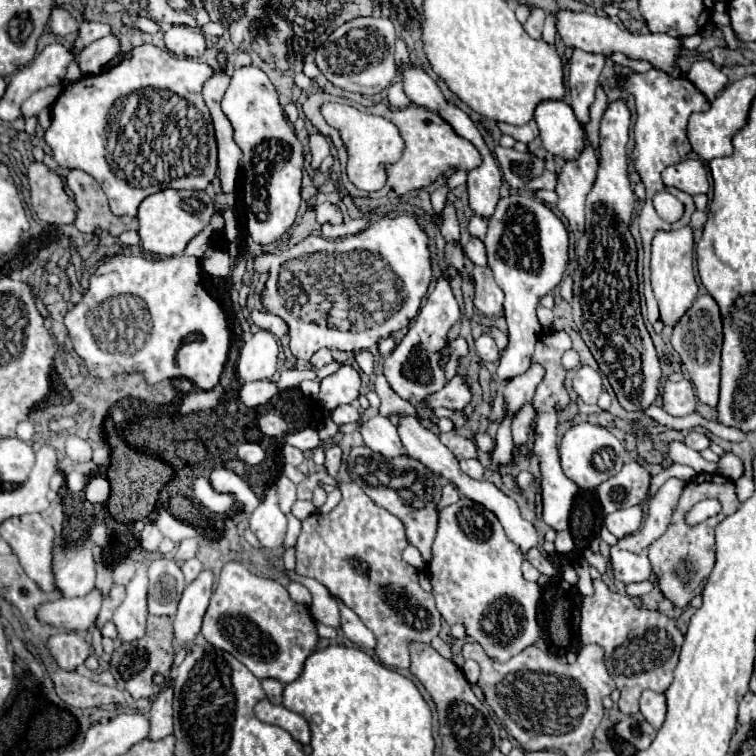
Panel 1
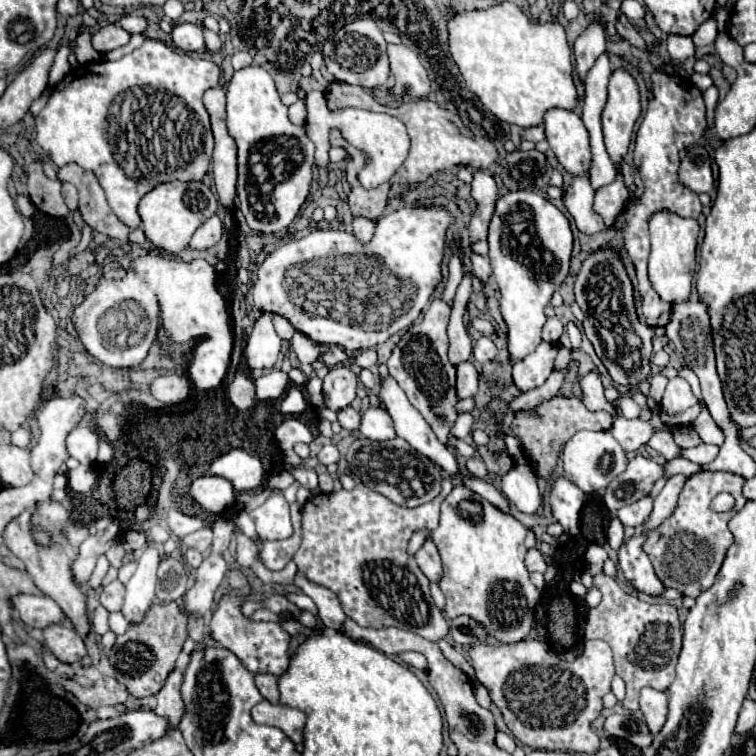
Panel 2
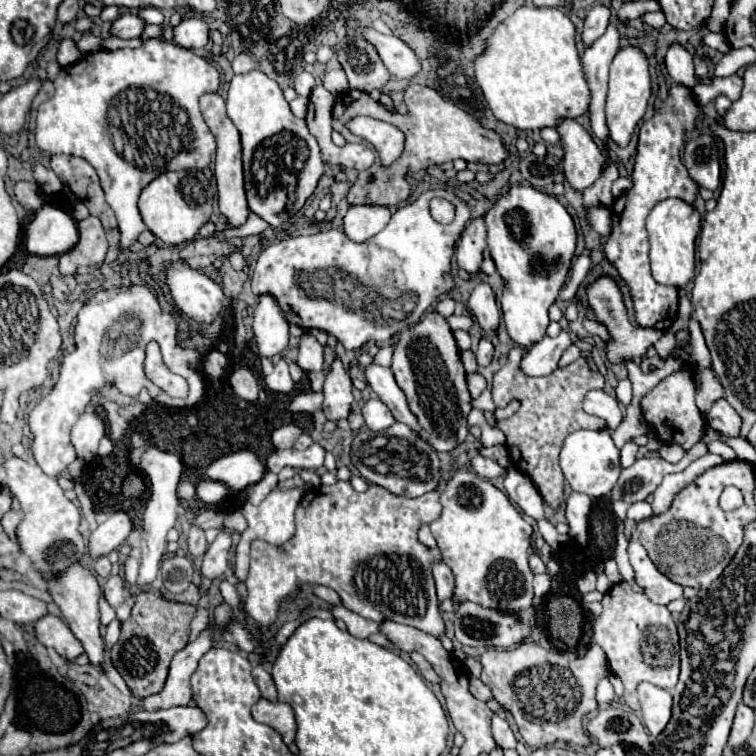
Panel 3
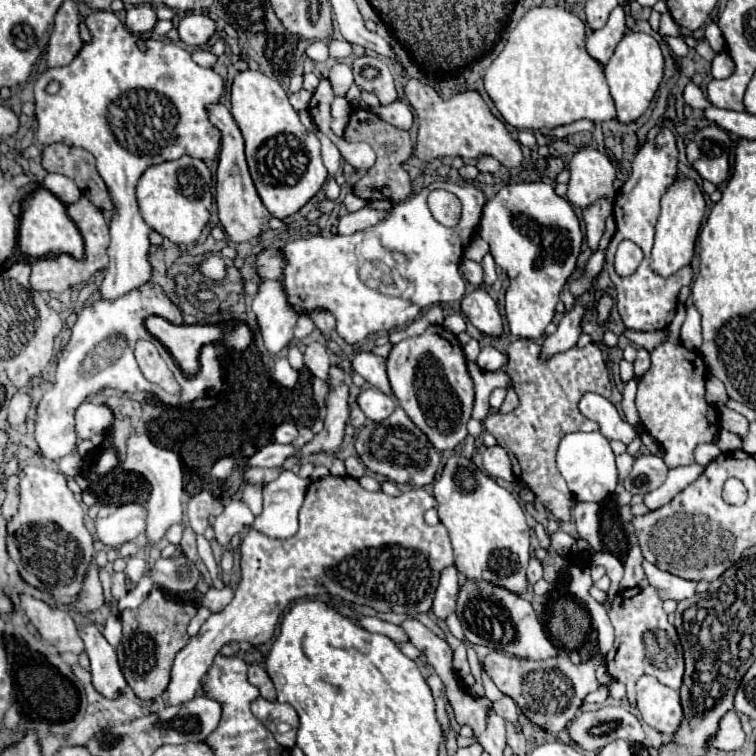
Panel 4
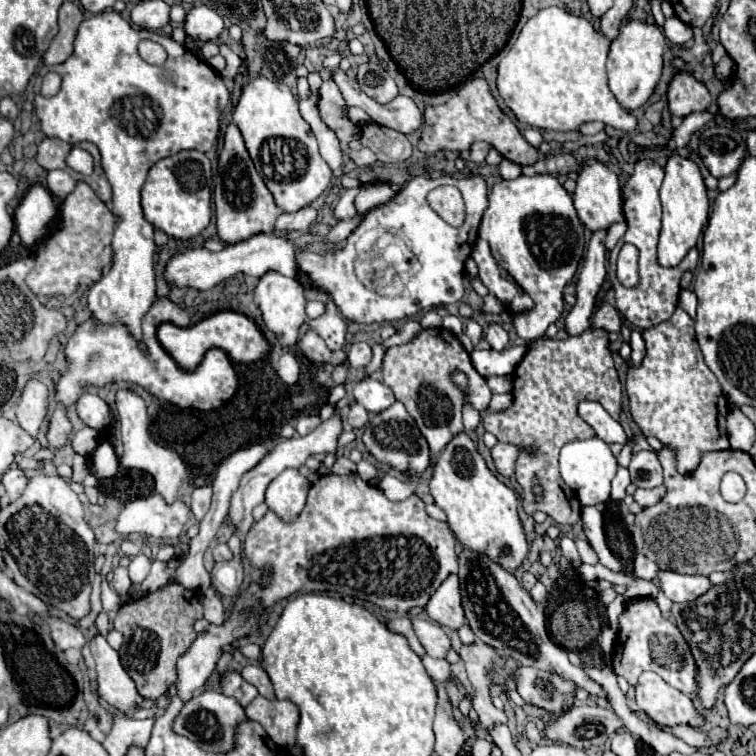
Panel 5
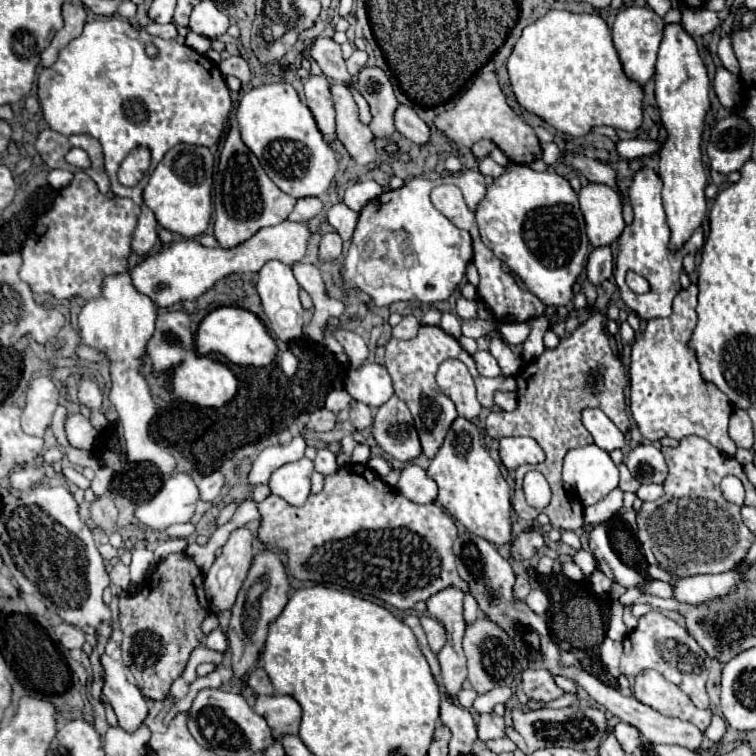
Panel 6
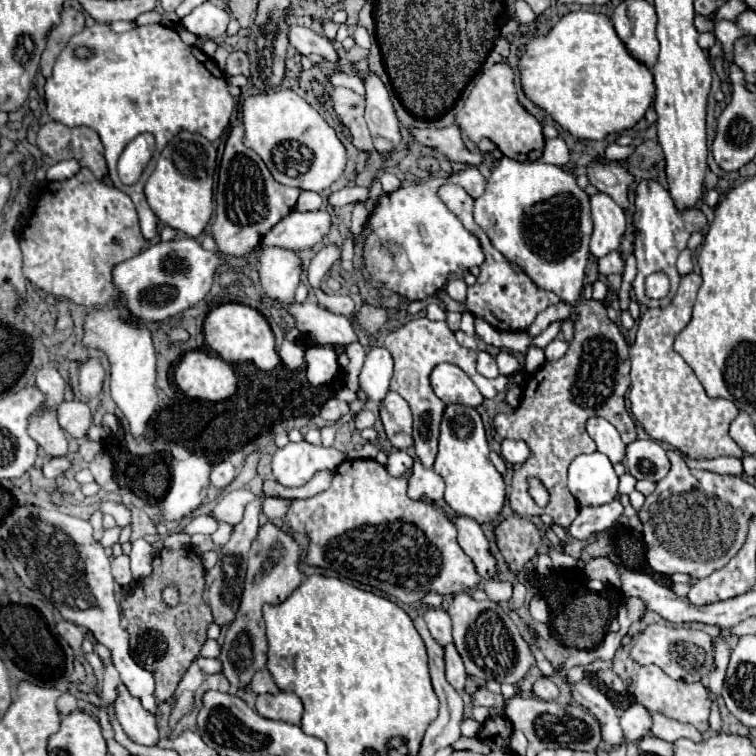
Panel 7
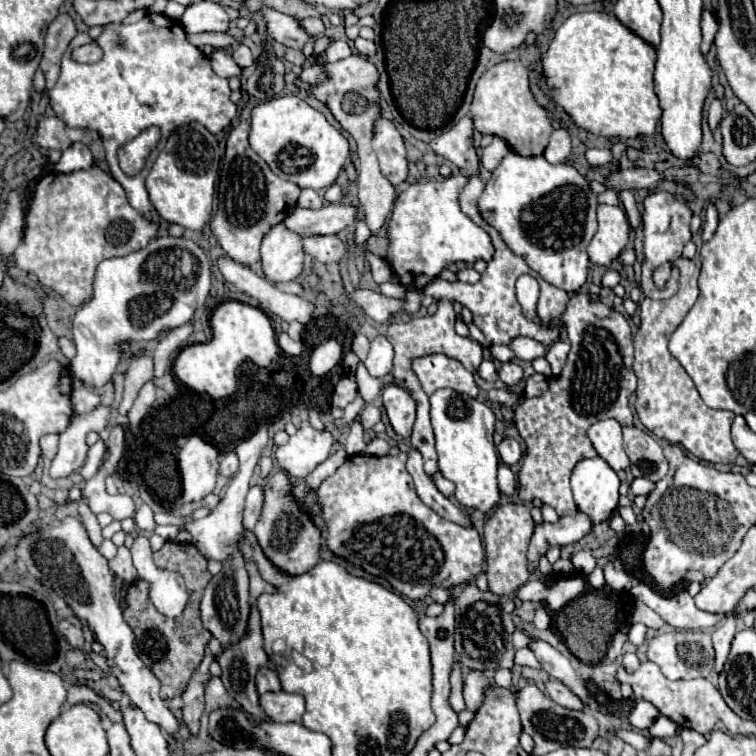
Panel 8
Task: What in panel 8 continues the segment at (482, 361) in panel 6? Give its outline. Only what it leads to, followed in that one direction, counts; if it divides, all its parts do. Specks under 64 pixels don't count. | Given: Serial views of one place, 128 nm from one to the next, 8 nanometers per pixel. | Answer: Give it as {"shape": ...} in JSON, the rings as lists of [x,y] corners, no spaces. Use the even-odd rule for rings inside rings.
{"shape":[[[484,360],[484,362],[480,364],[480,368],[478,368],[478,374],[480,374],[480,378],[484,378],[484,380],[490,380],[490,382],[498,380],[496,364],[494,364],[492,360]]]}

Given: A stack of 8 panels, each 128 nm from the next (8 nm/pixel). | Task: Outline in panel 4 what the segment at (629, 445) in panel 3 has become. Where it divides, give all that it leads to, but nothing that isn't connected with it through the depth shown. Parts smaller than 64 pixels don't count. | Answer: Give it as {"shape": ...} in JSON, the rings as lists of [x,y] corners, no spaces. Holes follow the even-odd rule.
{"shape":[[[628,452],[616,456],[616,466],[618,466],[618,474],[620,474],[620,480],[626,478],[626,474],[630,474],[632,470],[632,464],[634,464],[634,456],[630,456]]]}

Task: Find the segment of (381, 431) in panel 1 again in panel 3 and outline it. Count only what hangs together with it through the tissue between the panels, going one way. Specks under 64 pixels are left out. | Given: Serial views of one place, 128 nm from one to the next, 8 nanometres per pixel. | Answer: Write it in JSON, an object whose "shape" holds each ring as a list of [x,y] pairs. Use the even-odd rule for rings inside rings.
{"shape":[[[368,400],[362,406],[362,414],[366,420],[366,426],[374,432],[382,432],[386,428],[390,428],[394,424],[394,416],[390,414],[390,410],[386,408],[386,404],[382,400]]]}

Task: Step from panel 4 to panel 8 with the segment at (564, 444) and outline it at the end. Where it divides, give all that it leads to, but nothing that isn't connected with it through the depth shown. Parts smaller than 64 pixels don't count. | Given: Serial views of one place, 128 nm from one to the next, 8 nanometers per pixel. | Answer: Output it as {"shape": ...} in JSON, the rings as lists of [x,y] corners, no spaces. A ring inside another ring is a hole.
{"shape":[[[604,458],[580,460],[572,470],[570,484],[578,510],[588,514],[594,524],[604,522],[618,508],[620,480]]]}

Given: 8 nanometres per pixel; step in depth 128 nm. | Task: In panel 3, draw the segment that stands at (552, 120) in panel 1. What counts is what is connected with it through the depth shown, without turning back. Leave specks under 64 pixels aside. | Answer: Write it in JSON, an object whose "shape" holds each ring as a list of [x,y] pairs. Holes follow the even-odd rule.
{"shape":[[[564,118],[556,126],[564,150],[564,176],[572,188],[584,190],[592,186],[602,172],[604,152],[592,136],[572,118]]]}

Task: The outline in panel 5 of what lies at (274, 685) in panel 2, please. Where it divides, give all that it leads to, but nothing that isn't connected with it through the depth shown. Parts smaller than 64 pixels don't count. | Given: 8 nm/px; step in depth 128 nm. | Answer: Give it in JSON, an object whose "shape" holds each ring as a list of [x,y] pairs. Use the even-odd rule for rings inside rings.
{"shape":[[[248,664],[248,666],[242,670],[242,678],[244,678],[246,682],[250,682],[252,686],[256,686],[258,692],[260,692],[264,698],[274,700],[274,688],[272,688],[272,682],[270,682],[268,674],[266,674],[260,666]]]}

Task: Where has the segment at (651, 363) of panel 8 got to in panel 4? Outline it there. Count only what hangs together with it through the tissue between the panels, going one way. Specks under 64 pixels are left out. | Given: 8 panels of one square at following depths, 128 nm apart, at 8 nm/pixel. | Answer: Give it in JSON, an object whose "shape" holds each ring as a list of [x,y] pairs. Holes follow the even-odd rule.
{"shape":[[[678,304],[672,324],[666,328],[670,332],[668,340],[660,344],[652,354],[650,370],[638,382],[636,410],[644,428],[664,446],[664,462],[668,468],[694,464],[692,452],[702,442],[712,442],[718,434],[718,410],[710,406],[704,398],[706,394],[706,366],[696,352],[686,350],[680,344],[680,326],[686,318],[684,304]]]}

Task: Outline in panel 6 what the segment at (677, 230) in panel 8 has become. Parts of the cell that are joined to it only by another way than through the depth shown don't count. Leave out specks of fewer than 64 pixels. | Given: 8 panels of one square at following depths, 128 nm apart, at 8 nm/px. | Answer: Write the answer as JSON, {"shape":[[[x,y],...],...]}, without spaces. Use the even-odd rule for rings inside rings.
{"shape":[[[644,166],[634,174],[632,186],[628,188],[628,200],[630,200],[632,210],[634,210],[634,222],[624,228],[624,232],[618,240],[618,254],[616,254],[616,262],[614,262],[614,280],[620,288],[620,296],[622,296],[624,304],[642,320],[670,316],[672,300],[680,292],[678,278],[680,278],[680,272],[682,272],[682,260],[684,260],[686,254],[700,252],[700,248],[704,244],[702,228],[698,228],[682,250],[678,250],[678,252],[668,250],[670,230],[666,226],[666,214],[664,214],[664,208],[662,208],[660,192],[662,192],[662,180],[652,168]],[[626,270],[634,270],[636,274],[644,276],[650,284],[650,292],[634,294],[624,282]]]}

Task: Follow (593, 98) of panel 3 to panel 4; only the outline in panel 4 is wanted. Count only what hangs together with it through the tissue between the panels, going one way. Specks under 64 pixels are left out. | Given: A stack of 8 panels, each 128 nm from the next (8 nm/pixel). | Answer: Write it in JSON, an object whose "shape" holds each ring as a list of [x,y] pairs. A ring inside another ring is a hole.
{"shape":[[[618,6],[616,10],[612,10],[606,26],[604,26],[602,30],[592,32],[592,34],[586,38],[586,52],[588,52],[596,62],[600,62],[602,66],[606,66],[608,60],[610,60],[610,56],[614,54],[616,44],[622,40],[624,32],[626,32],[624,10],[622,10],[622,6]]]}

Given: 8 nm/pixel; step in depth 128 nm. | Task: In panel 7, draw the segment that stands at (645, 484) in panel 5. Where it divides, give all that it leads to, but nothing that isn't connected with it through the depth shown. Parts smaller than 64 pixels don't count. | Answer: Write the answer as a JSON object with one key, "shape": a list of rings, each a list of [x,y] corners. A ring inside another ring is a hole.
{"shape":[[[634,440],[626,446],[626,472],[636,480],[660,482],[670,470],[670,460],[666,450],[656,440]]]}

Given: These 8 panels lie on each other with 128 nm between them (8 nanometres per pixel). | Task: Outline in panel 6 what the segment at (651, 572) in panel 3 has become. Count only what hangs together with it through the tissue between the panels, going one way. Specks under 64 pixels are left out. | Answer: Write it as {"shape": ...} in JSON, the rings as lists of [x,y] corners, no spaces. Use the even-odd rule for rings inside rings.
{"shape":[[[744,570],[704,574],[704,576],[684,576],[674,582],[674,598],[688,604],[702,604],[722,594],[728,594],[740,580]]]}

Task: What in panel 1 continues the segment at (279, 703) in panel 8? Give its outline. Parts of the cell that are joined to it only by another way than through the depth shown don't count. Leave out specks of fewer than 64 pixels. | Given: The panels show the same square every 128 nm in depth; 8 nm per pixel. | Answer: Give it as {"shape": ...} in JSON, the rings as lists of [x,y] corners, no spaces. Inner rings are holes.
{"shape":[[[266,698],[256,704],[254,714],[256,714],[258,720],[262,720],[266,724],[274,724],[274,726],[284,728],[300,744],[308,744],[310,742],[308,722],[300,714],[296,714],[296,712],[284,708],[284,706],[276,706],[270,700],[266,700]]]}

